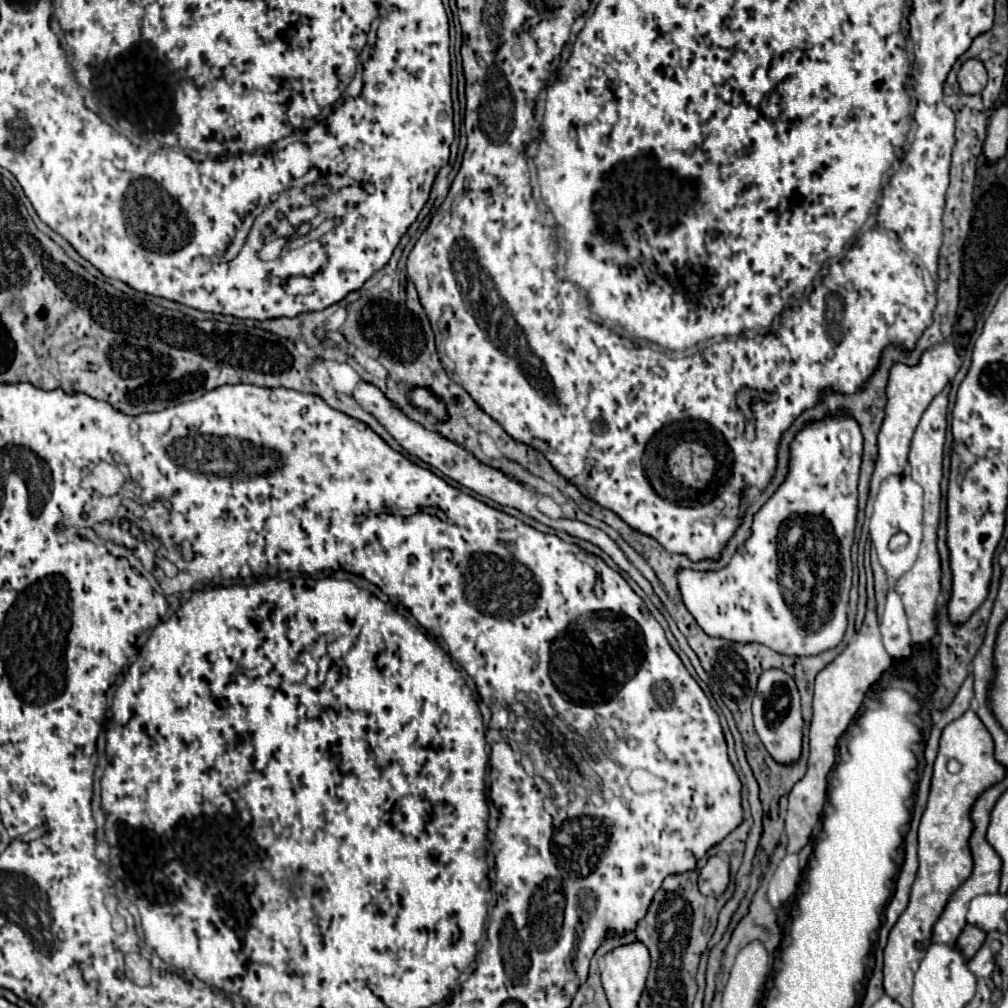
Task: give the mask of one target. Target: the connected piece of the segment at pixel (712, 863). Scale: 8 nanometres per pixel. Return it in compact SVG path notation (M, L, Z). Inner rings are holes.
M711 857L699 875L699 891L705 897L721 897L729 885L729 861L725 857Z

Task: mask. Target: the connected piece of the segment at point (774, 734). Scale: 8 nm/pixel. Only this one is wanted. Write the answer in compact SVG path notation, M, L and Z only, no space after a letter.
M781 669L763 671L763 675L759 677L757 693L753 697L753 721L761 743L777 763L799 761L801 747L803 747L803 731L801 731L803 717L799 705L799 691L791 675L787 675Z

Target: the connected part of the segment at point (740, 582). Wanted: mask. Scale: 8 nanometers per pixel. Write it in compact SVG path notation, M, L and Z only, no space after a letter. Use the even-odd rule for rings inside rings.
M847 415L805 425L805 429L799 431L791 443L791 463L785 483L755 515L751 527L753 535L737 549L731 563L721 571L679 571L677 581L683 603L707 635L735 643L757 641L773 651L779 651L781 655L819 655L841 643L848 624L847 606L852 587L851 547L857 519L861 453L863 435L859 425ZM789 517L801 517L803 523L811 517L811 525L817 525L811 527L815 545L821 543L821 549L815 549L815 563L823 563L825 555L835 555L833 571L827 571L827 579L831 579L831 587L837 587L837 599L831 607L831 617L827 613L823 627L815 633L803 631L797 625L791 608L783 603L783 595L779 595L779 555L775 539L779 535L779 527Z

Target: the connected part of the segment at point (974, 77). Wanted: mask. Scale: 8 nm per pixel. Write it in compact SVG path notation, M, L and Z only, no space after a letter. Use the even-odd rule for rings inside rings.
M969 59L959 69L957 81L965 95L977 95L987 85L987 71L985 71L983 63L979 63L977 59Z

